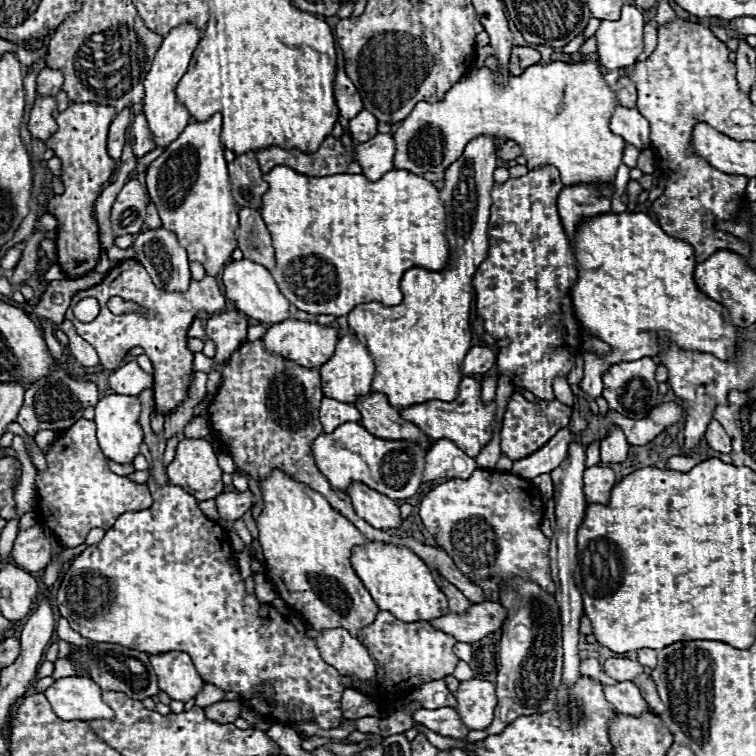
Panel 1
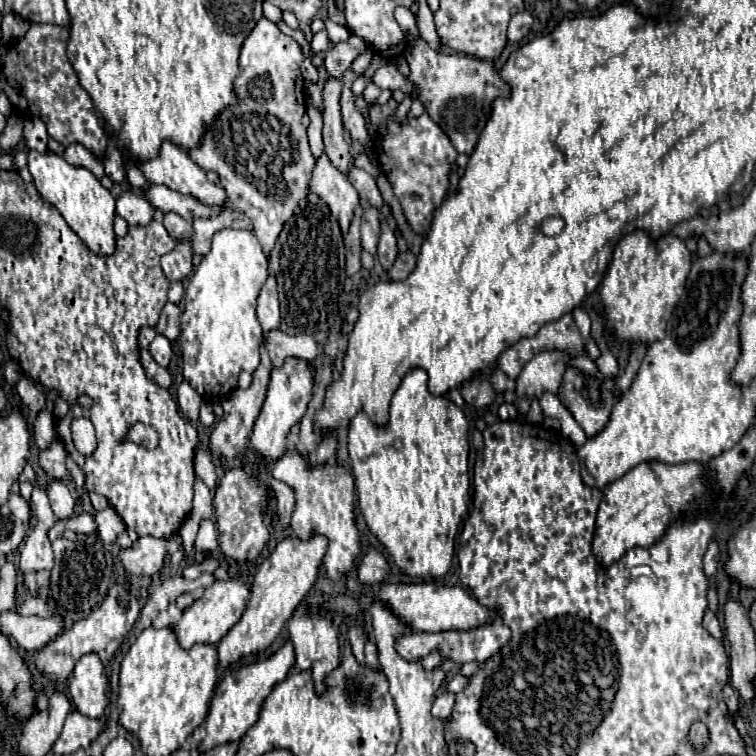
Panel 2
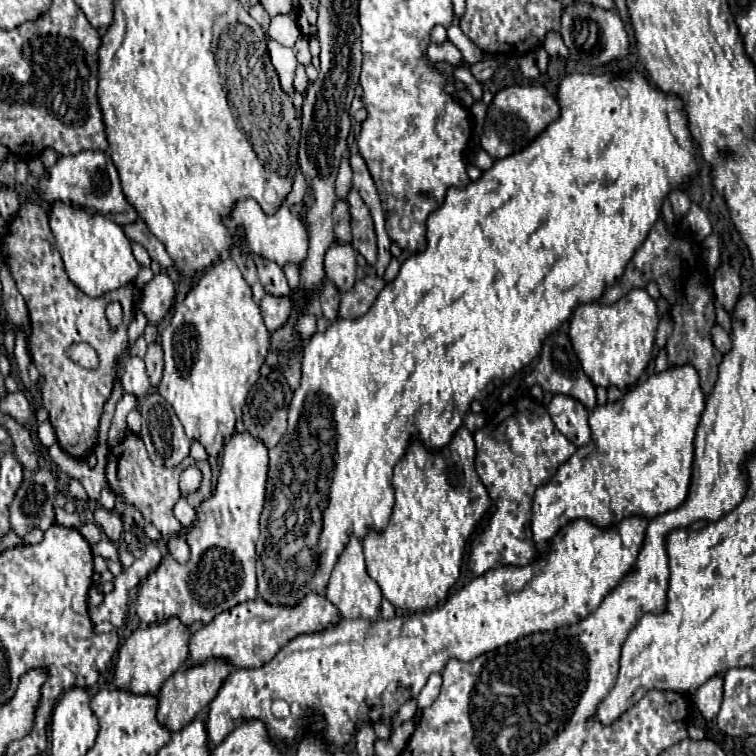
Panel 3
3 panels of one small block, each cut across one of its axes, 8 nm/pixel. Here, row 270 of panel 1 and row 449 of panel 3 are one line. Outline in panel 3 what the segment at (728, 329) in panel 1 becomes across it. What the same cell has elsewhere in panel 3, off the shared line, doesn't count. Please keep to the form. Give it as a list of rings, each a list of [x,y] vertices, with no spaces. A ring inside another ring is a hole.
[[[684,364],[684,366],[670,366],[666,368],[664,372],[654,372],[652,376],[648,376],[644,382],[636,384],[634,388],[630,388],[622,400],[618,402],[608,402],[604,406],[596,406],[592,412],[590,412],[590,432],[592,432],[592,438],[586,446],[580,446],[576,450],[576,454],[564,462],[556,476],[540,486],[534,494],[534,504],[532,504],[532,532],[534,532],[534,542],[538,546],[538,552],[544,552],[548,548],[548,542],[552,540],[552,536],[558,532],[558,528],[562,528],[564,524],[576,520],[576,518],[588,518],[592,520],[596,526],[602,526],[602,528],[608,528],[610,524],[616,524],[620,522],[622,518],[626,516],[646,516],[646,518],[654,518],[658,514],[664,514],[664,512],[670,512],[670,510],[676,510],[688,496],[688,486],[690,486],[690,474],[692,474],[692,460],[694,460],[694,432],[696,432],[696,426],[698,426],[698,420],[700,420],[700,414],[704,410],[704,392],[700,388],[700,376],[696,372],[696,368],[692,364]]]

